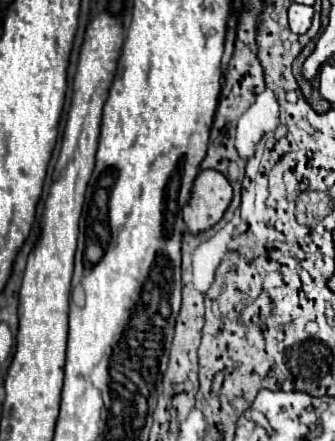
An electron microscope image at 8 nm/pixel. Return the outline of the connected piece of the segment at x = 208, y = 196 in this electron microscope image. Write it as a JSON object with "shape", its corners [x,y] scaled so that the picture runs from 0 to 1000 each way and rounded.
{"shape":[[[603,385],[579,408],[573,449],[549,467],[549,503],[573,531],[633,517],[693,454],[687,413],[645,385]]]}

